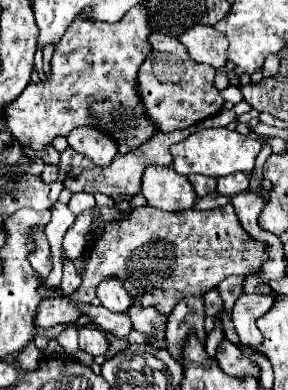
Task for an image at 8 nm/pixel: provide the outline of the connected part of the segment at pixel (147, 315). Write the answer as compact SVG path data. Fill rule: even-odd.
M136 304L132 306L132 310L128 310L128 314L132 314L134 330L156 336L156 346L162 346L166 318L160 318L160 314L156 314L156 310L152 310L152 308L142 308Z

